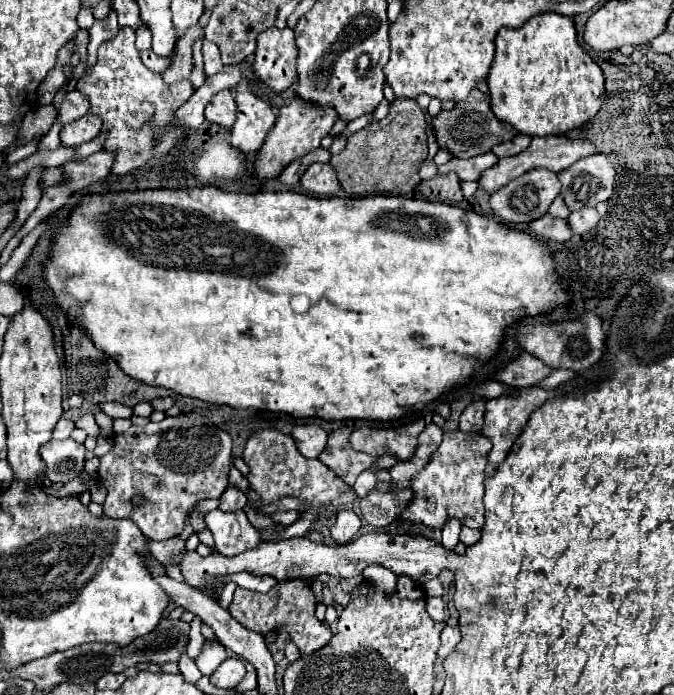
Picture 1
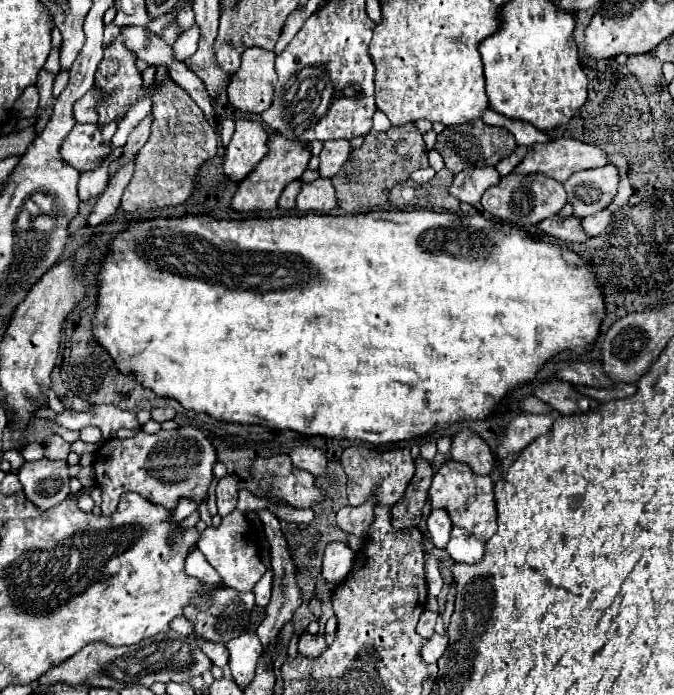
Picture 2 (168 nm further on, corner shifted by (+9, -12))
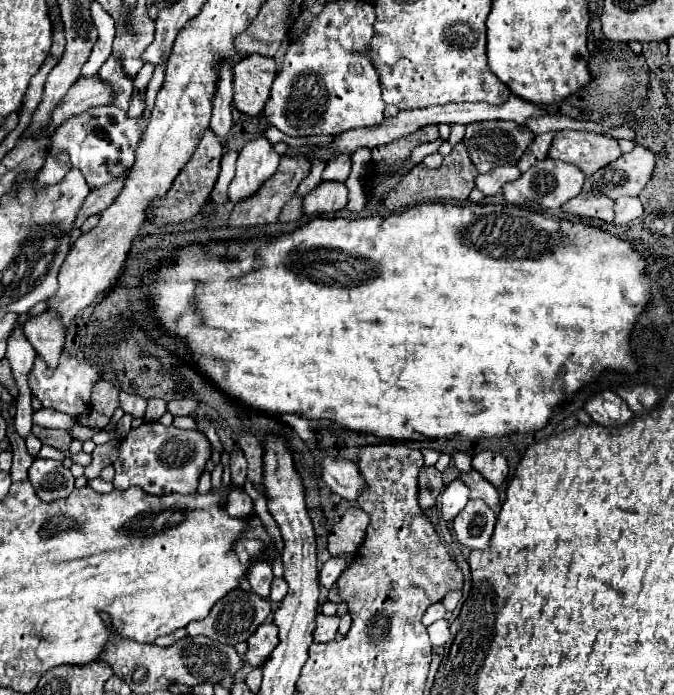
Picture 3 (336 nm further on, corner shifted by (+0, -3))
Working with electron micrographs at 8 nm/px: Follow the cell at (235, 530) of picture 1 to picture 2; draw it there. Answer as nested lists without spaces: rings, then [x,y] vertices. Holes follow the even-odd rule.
[[[238,508],[234,512],[230,512],[230,516],[222,518],[220,526],[210,526],[200,534],[198,540],[198,550],[206,556],[206,560],[218,570],[218,574],[222,576],[224,584],[228,588],[234,588],[238,592],[250,592],[254,588],[254,584],[264,576],[266,566],[260,558],[260,550],[258,550],[258,540],[256,534],[246,518],[244,512],[240,512]]]

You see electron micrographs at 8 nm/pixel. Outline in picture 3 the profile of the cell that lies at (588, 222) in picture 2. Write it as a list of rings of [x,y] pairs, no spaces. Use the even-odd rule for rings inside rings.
[[[619,197],[615,199],[615,225],[627,225],[633,219],[641,217],[643,213],[643,205],[639,201],[639,197]]]

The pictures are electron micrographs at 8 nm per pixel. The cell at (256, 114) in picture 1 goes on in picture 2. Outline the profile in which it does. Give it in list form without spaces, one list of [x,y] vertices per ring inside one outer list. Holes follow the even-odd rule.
[[[244,118],[236,120],[236,132],[224,156],[224,176],[234,184],[242,182],[260,164],[266,152],[268,134],[262,124]]]

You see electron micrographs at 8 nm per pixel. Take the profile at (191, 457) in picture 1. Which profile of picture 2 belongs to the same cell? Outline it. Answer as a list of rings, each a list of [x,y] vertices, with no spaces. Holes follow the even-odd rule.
[[[140,430],[128,440],[112,438],[106,440],[98,450],[94,470],[96,484],[102,490],[102,514],[110,516],[116,512],[116,504],[124,492],[138,492],[148,502],[160,504],[170,512],[182,498],[202,502],[208,496],[214,474],[212,466],[216,462],[214,446],[204,438],[202,432],[192,430],[184,432],[158,432],[146,434]]]

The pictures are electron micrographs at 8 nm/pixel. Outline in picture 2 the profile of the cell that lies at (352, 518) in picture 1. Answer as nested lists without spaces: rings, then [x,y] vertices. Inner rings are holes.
[[[332,542],[324,550],[324,562],[322,562],[322,578],[326,582],[340,582],[354,564],[356,552],[352,552],[346,542]]]

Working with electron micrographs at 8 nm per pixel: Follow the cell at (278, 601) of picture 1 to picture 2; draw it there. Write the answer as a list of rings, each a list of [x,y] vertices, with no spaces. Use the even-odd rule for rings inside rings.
[[[304,632],[302,636],[300,636],[300,644],[298,644],[298,652],[302,654],[302,656],[318,656],[318,654],[322,654],[326,650],[326,640],[324,640],[324,636],[322,634],[308,634],[308,632]]]

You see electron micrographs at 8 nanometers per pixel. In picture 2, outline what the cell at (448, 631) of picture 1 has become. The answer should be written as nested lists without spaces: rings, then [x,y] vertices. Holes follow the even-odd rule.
[[[434,634],[434,636],[432,636],[432,638],[428,638],[428,640],[426,640],[426,644],[422,646],[422,660],[424,660],[426,664],[436,662],[436,660],[444,654],[446,646],[448,646],[448,636]]]

